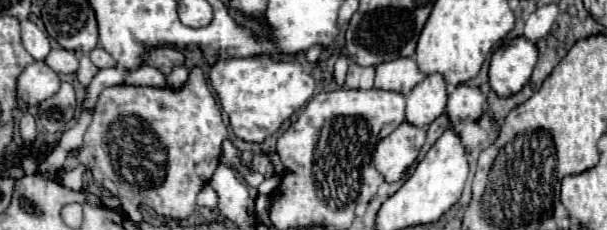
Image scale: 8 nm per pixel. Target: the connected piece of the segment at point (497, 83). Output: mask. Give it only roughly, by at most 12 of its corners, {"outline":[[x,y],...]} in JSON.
{"outline":[[524,36],[490,60],[490,86],[512,96],[530,80],[538,46]]}

